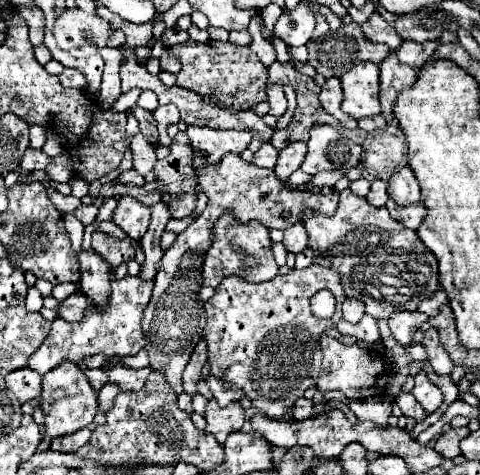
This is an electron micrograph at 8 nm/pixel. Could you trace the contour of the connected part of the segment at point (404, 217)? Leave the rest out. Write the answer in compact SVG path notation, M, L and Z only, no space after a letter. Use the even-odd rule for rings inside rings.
M389 199L389 201L385 203L385 207L387 207L389 215L391 215L395 221L403 223L407 229L417 229L417 227L419 227L419 223L421 223L421 219L423 219L423 213L425 213L421 203L401 207L401 205L397 205L395 201L391 201L391 199Z

